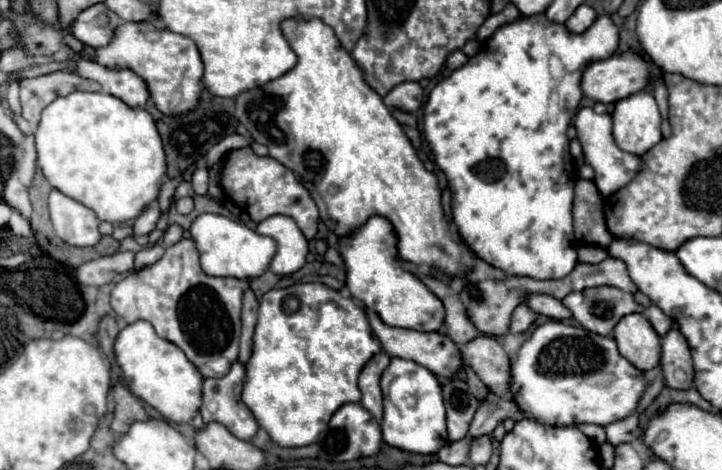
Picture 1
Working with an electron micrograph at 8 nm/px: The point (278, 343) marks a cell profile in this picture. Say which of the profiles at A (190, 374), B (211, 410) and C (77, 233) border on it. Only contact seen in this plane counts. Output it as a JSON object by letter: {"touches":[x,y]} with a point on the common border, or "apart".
{"A":"apart","B":{"touches":[245,402]},"C":"apart"}

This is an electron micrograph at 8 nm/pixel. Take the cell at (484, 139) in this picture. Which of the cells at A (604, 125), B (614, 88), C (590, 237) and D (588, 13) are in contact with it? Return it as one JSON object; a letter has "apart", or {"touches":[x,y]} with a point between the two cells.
{"A":{"touches":[575,115]},"B":{"touches":[589,65]},"C":{"touches":[572,214]},"D":{"touches":[579,33]}}

